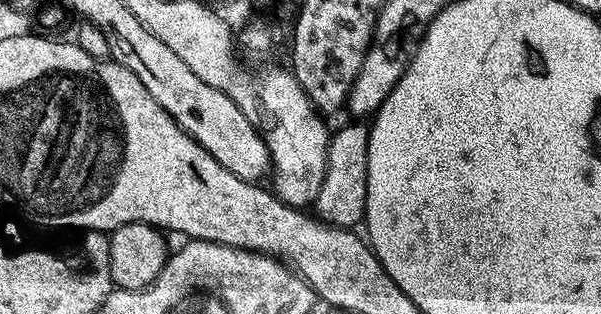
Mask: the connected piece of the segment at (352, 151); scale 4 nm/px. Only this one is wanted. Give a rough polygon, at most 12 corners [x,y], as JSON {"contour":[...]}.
{"contour":[[368,130],[331,134],[312,204],[328,225],[353,228],[368,207]]}

